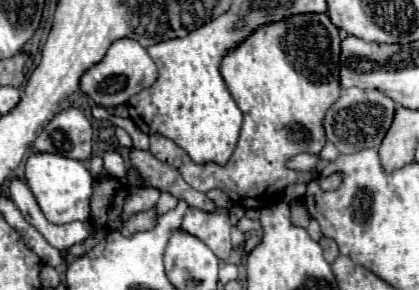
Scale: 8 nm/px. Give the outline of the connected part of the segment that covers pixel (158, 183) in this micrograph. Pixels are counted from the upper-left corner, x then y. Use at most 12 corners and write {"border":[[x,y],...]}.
{"border":[[148,150],[130,152],[146,186],[170,192],[204,212],[218,208],[188,186],[174,166]]}

